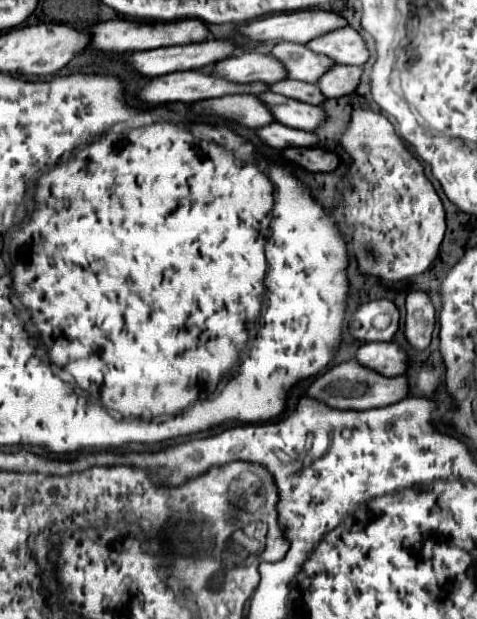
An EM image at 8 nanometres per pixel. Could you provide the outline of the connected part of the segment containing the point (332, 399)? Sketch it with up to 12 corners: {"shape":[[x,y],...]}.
{"shape":[[357,361],[307,389],[337,409],[387,407],[405,399],[405,375],[385,377]]}

